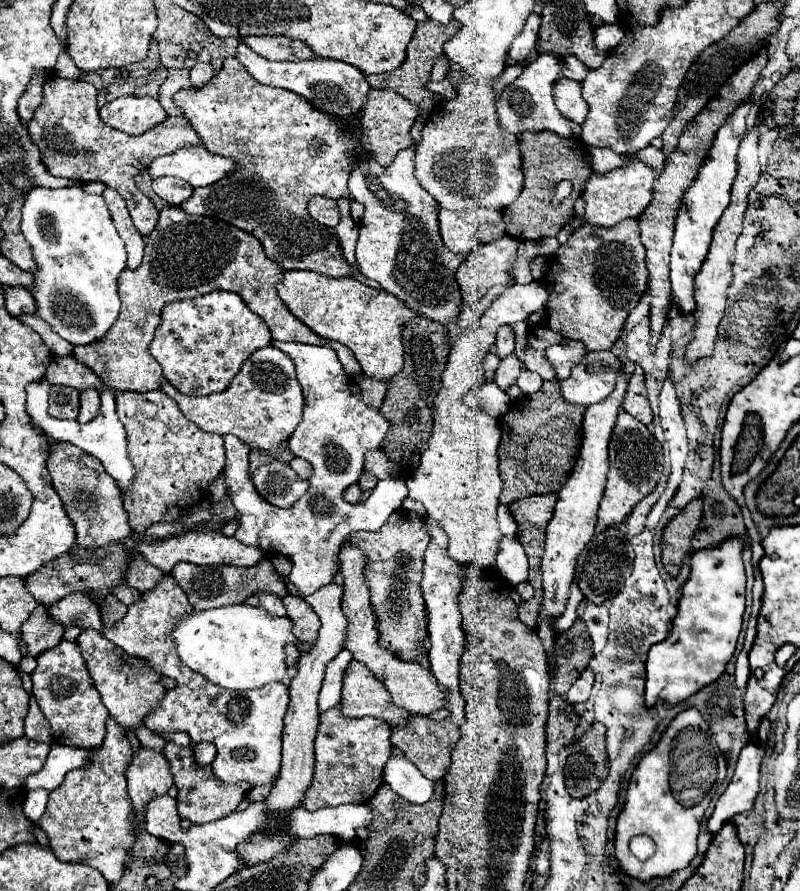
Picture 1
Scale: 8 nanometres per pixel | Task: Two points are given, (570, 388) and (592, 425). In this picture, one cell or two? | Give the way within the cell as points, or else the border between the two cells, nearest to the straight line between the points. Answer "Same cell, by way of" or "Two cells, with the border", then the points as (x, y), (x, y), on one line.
Two cells, with the border (586, 408), (590, 407), (591, 405), (600, 403), (601, 401), (604, 401), (615, 390), (616, 376), (618, 376), (620, 366), (623, 365)

